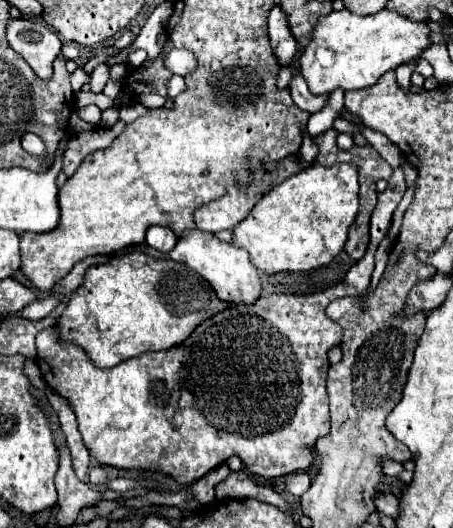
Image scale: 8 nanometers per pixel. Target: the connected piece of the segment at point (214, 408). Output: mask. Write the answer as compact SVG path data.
M394 168L386 190L378 194L378 204L370 220L370 244L364 258L350 268L342 284L324 292L308 296L268 294L252 306L232 306L230 310L218 312L196 326L182 344L170 350L146 352L136 358L128 358L108 370L92 366L82 348L60 342L56 328L42 330L36 336L38 368L48 388L66 398L74 410L78 432L82 434L90 456L94 456L100 464L114 468L162 472L178 484L192 484L194 480L200 480L234 454L242 458L248 472L262 478L278 478L308 470L310 452L306 446L316 444L318 438L330 432L326 396L326 374L330 364L326 352L342 340L342 326L326 316L326 306L338 298L364 294L374 270L374 252L390 228L392 212L404 192L404 172L402 168Z

